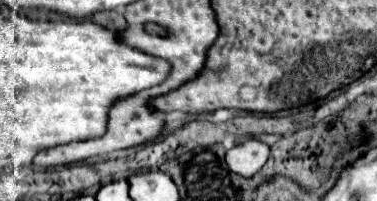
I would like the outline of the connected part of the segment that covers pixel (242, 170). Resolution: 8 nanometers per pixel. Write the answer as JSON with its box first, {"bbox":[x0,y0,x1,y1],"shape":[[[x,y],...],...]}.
{"bbox":[225,139,267,177],"shape":[[[247,139],[245,143],[229,149],[225,153],[225,163],[229,171],[241,177],[253,177],[265,165],[265,145],[267,143],[261,143],[257,139]]]}

